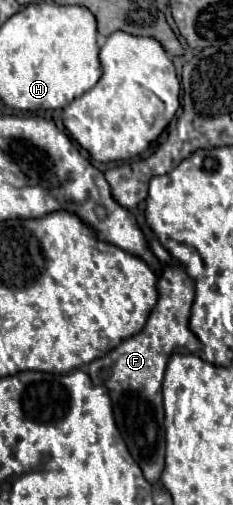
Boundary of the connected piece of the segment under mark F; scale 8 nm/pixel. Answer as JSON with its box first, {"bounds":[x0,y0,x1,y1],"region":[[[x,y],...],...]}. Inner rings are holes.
{"bounds":[89,266,203,484],"region":[[[163,266],[163,274],[157,282],[159,300],[151,310],[143,330],[123,340],[113,352],[95,360],[89,366],[89,374],[95,384],[103,384],[113,400],[113,412],[117,428],[127,444],[131,458],[143,470],[149,484],[159,484],[159,476],[165,468],[165,428],[163,428],[163,396],[161,384],[165,366],[171,354],[197,354],[203,346],[201,340],[189,330],[189,314],[195,298],[193,280],[179,266]]]}

